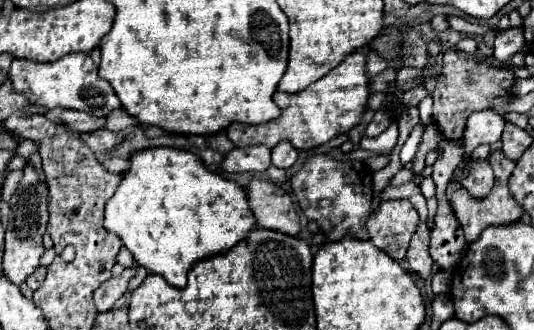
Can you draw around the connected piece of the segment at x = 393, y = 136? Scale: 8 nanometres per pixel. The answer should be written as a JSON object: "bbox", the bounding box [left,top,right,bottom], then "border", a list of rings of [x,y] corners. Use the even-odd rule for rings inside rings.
{"bbox":[360,123,398,154],"border":[[[392,123],[380,137],[364,137],[360,147],[366,149],[366,151],[378,151],[378,153],[387,153],[389,154],[392,149],[396,146],[398,141],[398,125]]]}

